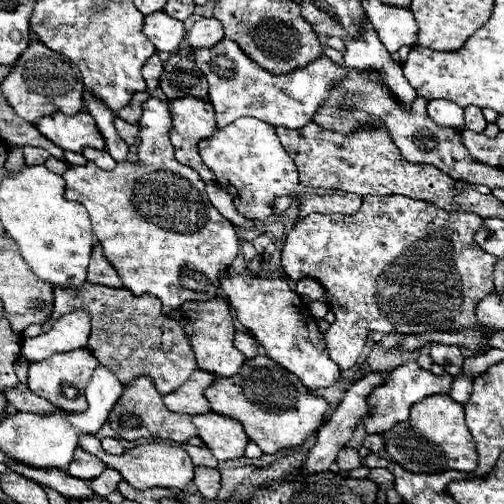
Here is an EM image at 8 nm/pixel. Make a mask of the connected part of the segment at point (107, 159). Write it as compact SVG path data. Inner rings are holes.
M85 149L83 151L83 157L87 159L87 161L93 161L95 165L99 165L101 169L113 169L117 163L111 159L111 155L103 149L103 151L99 151L99 149Z

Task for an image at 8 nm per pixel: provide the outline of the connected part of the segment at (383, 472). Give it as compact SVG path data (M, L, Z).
M371 469L369 479L373 479L377 485L391 485L393 483L393 473L389 469Z

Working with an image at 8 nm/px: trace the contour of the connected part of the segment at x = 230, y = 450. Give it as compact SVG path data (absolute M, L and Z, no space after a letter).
M209 411L195 415L193 423L199 429L199 437L217 459L227 461L243 455L249 437L245 431L241 431L241 423L237 423L237 419L225 419L225 415Z

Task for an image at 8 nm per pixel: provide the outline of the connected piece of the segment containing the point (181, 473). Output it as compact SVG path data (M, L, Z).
M81 435L79 439L79 447L85 449L87 453L99 457L107 467L111 469L117 469L123 479L137 487L137 489L151 489L151 487L169 487L169 489L187 489L189 483L193 481L193 471L195 471L195 465L193 461L189 459L189 455L179 447L179 445L167 445L163 441L153 441L153 443L147 443L147 445L139 445L139 447L133 447L129 451L125 451L123 455L109 455L107 451L103 451L101 447L101 441L95 437L95 435Z

